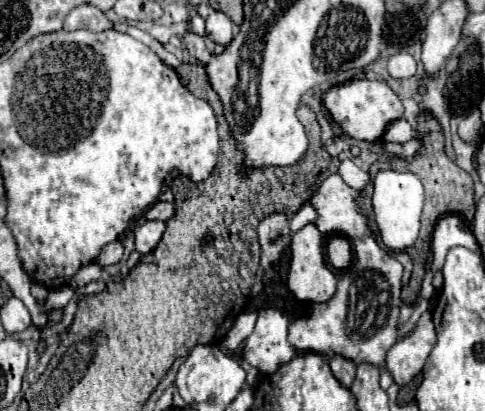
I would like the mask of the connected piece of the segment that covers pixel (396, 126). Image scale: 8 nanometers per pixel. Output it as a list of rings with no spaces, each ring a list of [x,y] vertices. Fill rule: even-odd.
[[[406,119],[392,121],[384,133],[384,141],[410,141],[412,137],[414,137],[414,129]]]

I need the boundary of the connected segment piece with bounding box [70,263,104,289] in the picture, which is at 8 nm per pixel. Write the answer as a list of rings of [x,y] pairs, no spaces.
[[[92,263],[90,267],[82,267],[82,269],[74,275],[74,279],[70,281],[70,287],[74,287],[74,289],[76,289],[76,287],[84,287],[84,285],[100,279],[102,271],[104,271],[104,269],[102,269],[100,265],[96,265],[96,263]]]

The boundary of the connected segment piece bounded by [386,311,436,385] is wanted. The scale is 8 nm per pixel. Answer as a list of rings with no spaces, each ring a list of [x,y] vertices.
[[[426,311],[414,327],[414,333],[402,341],[396,341],[386,355],[386,369],[392,373],[398,385],[410,383],[424,367],[432,347],[436,343],[436,331],[430,311]]]

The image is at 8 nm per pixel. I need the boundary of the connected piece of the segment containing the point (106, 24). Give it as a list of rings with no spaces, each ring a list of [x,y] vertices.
[[[80,5],[72,9],[64,21],[64,29],[88,29],[88,31],[106,31],[112,29],[112,21],[94,5]]]

